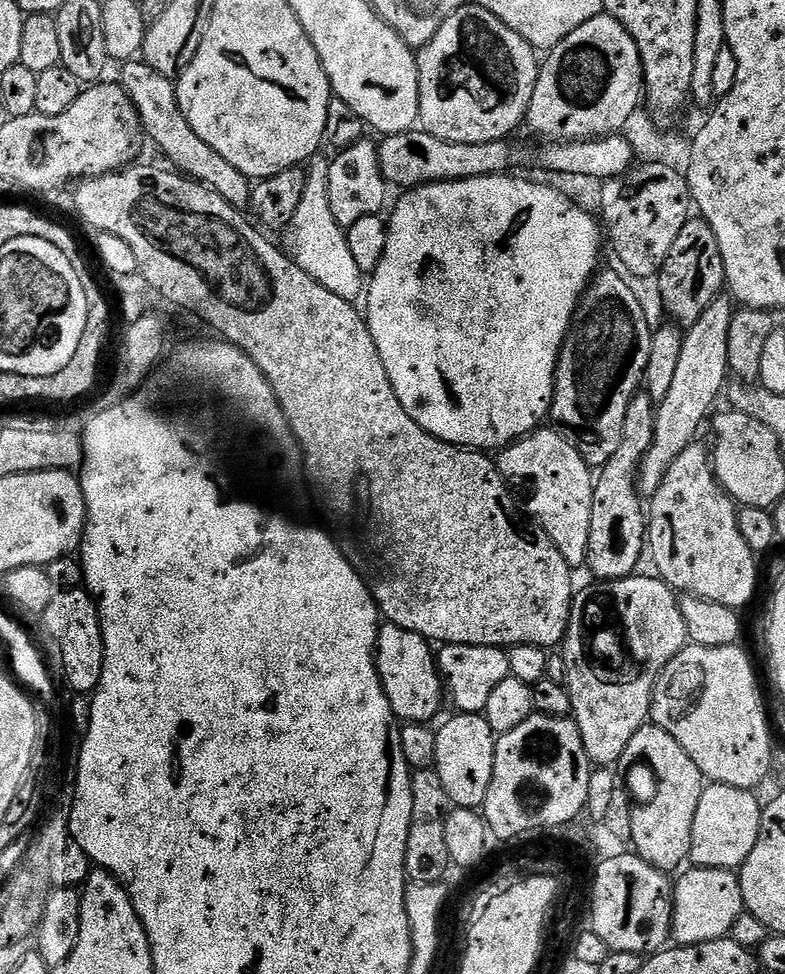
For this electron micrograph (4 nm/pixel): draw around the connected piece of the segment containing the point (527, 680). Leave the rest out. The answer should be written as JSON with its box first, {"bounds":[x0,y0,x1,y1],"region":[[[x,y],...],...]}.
{"bounds":[434,644,549,810],"region":[[[519,644],[507,649],[507,653],[512,674],[494,690],[494,694],[490,694],[490,702],[486,702],[482,715],[456,714],[453,720],[438,728],[440,741],[434,767],[438,778],[442,778],[442,786],[446,786],[446,794],[457,808],[476,810],[483,805],[494,774],[496,740],[492,736],[492,728],[496,734],[503,734],[514,730],[514,726],[522,726],[534,711],[532,685],[549,675],[549,649]]]}

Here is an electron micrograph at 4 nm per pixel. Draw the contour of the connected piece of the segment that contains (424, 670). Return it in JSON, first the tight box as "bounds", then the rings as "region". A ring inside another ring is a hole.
{"bounds":[376,622,446,724],"region":[[[384,622],[380,625],[376,639],[376,669],[397,721],[428,724],[439,714],[444,700],[446,704],[446,689],[440,675],[438,656],[432,648],[433,645],[423,636],[402,630],[396,624]]]}

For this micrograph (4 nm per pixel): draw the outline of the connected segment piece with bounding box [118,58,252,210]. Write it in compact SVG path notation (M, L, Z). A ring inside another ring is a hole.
M143 58L128 61L119 70L121 70L120 77L118 77L120 87L124 88L128 97L132 99L132 104L135 105L136 112L140 115L140 123L147 139L149 136L160 147L161 154L169 160L165 161L175 171L187 176L189 180L196 180L200 184L205 184L207 188L215 190L222 198L226 198L226 202L230 202L230 206L241 210L247 209L252 202L252 184L248 177L242 174L242 170L234 170L234 166L230 166L230 162L226 162L226 158L222 158L222 154L218 154L214 146L206 146L206 142L202 142L202 138L194 134L194 126L186 122L186 114L182 114L182 106L178 106L175 83L167 80L162 74L158 74L158 70L154 70L154 66L147 64Z

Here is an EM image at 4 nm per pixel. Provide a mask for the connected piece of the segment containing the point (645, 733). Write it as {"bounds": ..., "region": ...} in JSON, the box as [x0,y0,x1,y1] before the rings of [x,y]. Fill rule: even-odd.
{"bounds":[619,722,706,873],"region":[[[651,722],[643,724],[638,734],[630,738],[630,746],[626,746],[619,767],[627,770],[635,764],[648,764],[652,768],[657,775],[658,794],[652,802],[637,803],[633,807],[630,818],[634,829],[632,846],[635,855],[650,862],[650,866],[671,873],[672,868],[679,869],[679,864],[690,857],[694,813],[698,810],[698,802],[702,802],[706,781],[694,758],[690,758],[690,754],[678,746],[678,741],[662,730],[662,726]]]}

